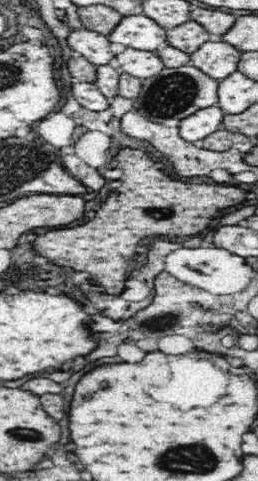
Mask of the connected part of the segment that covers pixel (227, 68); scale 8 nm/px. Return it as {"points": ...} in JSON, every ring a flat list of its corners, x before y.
{"points":[[211,38,209,41,203,43,190,55,189,65,199,68,203,73,216,80,222,80,229,77,231,73,238,70,238,63,242,52,237,51,233,45,223,43,222,39]]}

